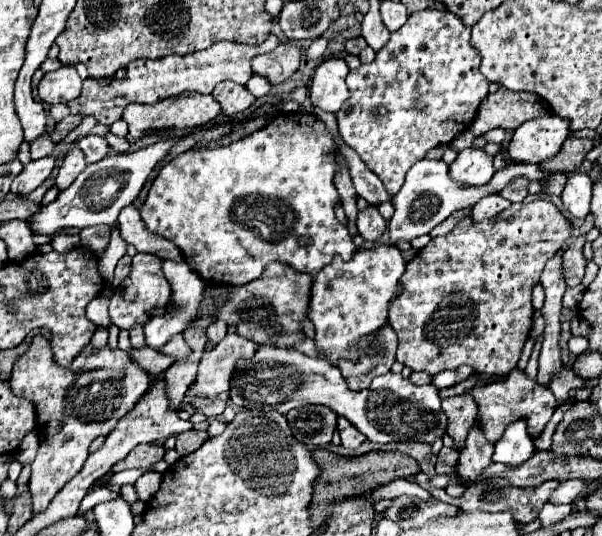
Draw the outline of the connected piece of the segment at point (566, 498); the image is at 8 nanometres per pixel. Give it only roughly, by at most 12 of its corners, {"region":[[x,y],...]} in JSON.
{"region":[[565,480],[553,494],[553,504],[573,504],[583,480]]}

